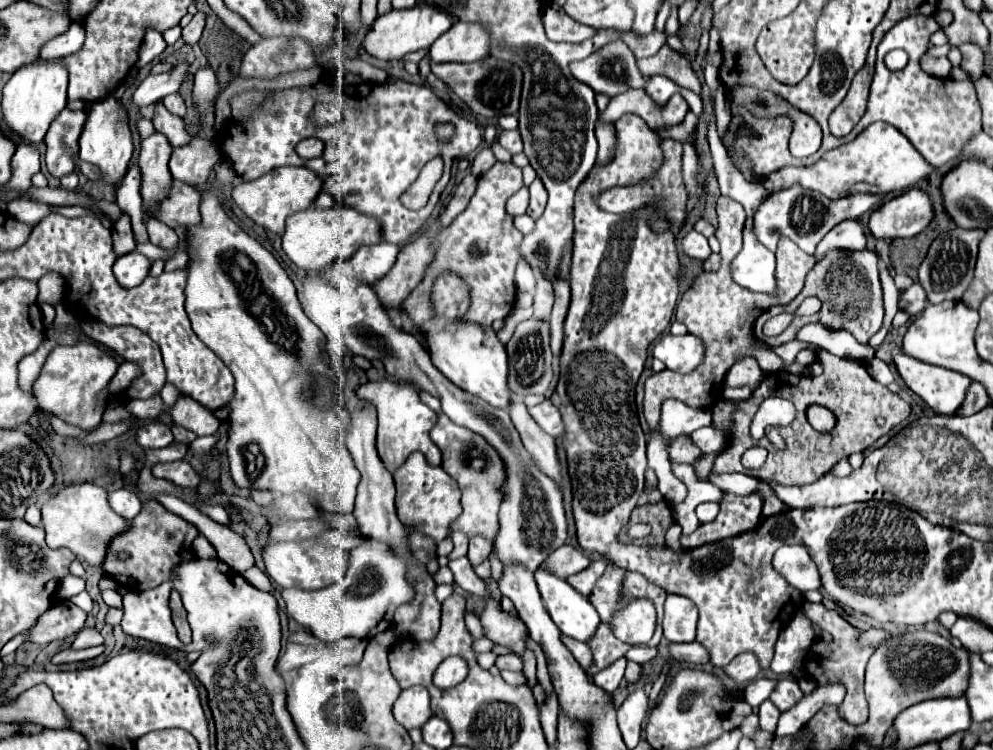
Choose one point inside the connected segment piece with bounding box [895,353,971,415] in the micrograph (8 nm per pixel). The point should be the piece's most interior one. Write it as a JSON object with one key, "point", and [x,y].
{"point":[943,390]}

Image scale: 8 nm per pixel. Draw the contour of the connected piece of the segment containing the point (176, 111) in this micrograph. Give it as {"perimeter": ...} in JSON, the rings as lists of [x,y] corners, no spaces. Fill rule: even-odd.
{"perimeter":[[[167,95],[165,99],[163,99],[163,105],[167,107],[167,111],[171,111],[173,115],[177,115],[177,117],[185,117],[187,115],[187,107],[185,107],[185,103],[183,103],[183,99],[179,97],[179,95]]]}

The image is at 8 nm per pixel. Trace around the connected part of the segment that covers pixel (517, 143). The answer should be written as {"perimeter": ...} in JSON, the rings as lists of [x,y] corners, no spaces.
{"perimeter":[[[501,131],[497,141],[501,143],[503,149],[507,149],[511,155],[517,155],[523,151],[523,143],[521,143],[521,135],[519,131]]]}

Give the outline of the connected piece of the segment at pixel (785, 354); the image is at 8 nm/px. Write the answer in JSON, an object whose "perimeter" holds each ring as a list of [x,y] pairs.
{"perimeter":[[[789,341],[789,343],[779,345],[779,347],[771,347],[771,345],[765,343],[765,347],[767,347],[769,351],[775,351],[775,353],[785,361],[785,365],[789,365],[789,363],[797,357],[797,353],[799,353],[801,349],[805,349],[807,345],[805,345],[805,343],[799,343],[799,341]]]}

